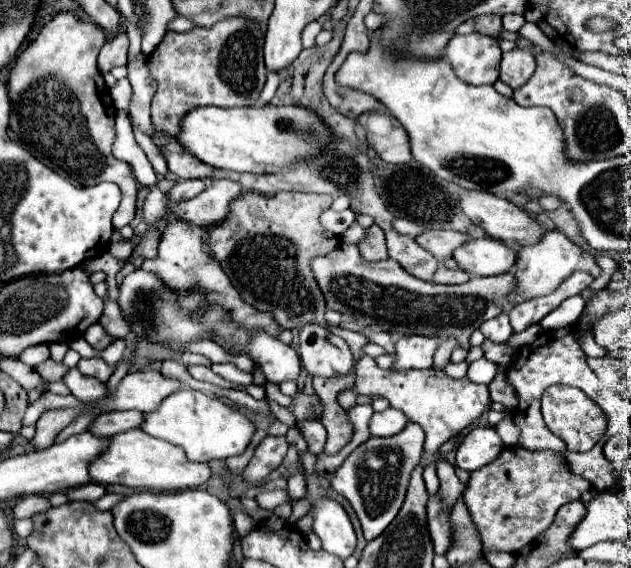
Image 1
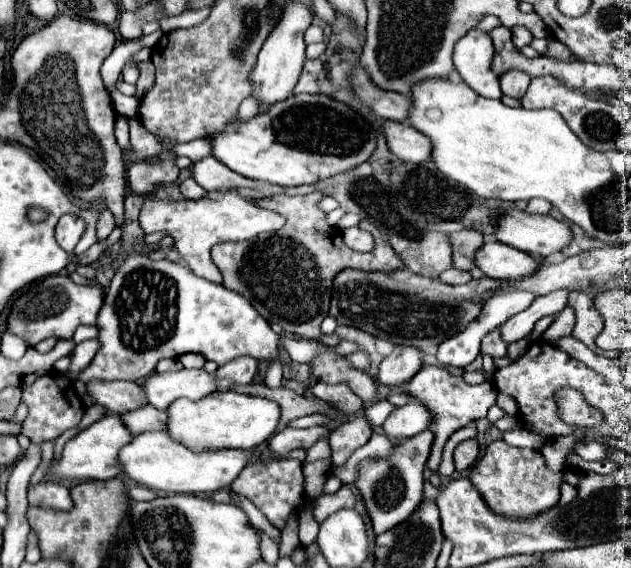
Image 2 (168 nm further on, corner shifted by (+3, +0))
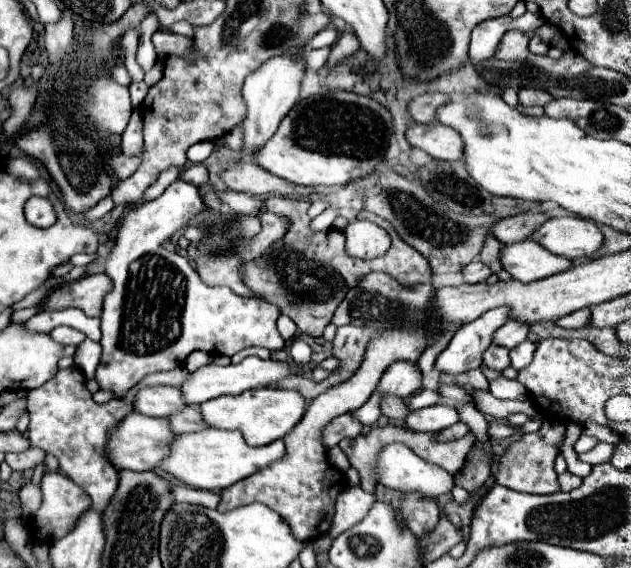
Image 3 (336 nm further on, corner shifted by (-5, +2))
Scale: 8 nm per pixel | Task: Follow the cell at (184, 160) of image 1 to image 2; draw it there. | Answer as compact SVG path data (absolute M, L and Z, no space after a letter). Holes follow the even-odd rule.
M206 156L192 164L192 178L208 192L214 190L234 190L240 186L254 186L250 178L244 178L236 172L232 172L228 166L220 164L214 156Z

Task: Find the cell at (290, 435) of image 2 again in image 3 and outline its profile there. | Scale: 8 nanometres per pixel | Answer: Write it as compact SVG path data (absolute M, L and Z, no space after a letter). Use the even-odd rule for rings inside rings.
M342 414L342 416L334 418L334 422L330 422L330 426L326 426L324 446L332 448L332 446L338 446L338 442L342 438L356 438L362 434L362 428L364 426L352 414Z

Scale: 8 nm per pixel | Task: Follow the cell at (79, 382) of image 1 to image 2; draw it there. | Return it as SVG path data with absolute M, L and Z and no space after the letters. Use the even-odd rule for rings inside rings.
M90 380L86 384L86 392L94 400L94 404L108 408L112 414L122 414L146 404L146 398L142 396L142 388L138 382Z

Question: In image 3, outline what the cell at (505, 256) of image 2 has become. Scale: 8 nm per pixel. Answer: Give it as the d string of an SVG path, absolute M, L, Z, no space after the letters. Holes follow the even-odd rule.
M524 240L504 246L502 266L512 274L514 280L528 284L564 272L572 266L572 262L568 258L552 254L534 240Z

